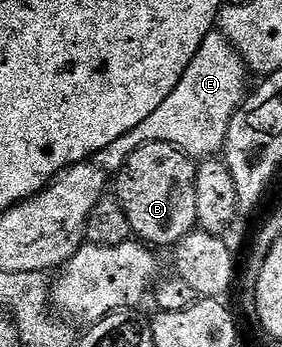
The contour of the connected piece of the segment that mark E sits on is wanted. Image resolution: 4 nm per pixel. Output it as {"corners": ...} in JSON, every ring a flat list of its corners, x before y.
{"corners":[[211,32,204,44,200,44,196,56,192,56,192,64,188,64,180,84,176,84,168,100,164,100,164,104,160,104,160,108,156,108,148,120,136,124,132,132,120,136,120,140,94,155,94,165,107,172,117,172,126,163,126,158,132,156,132,152,149,148,153,142,167,142,191,156,214,154,217,150,219,153,226,145,232,116,248,97,246,74,248,67,238,49,225,34]]}

